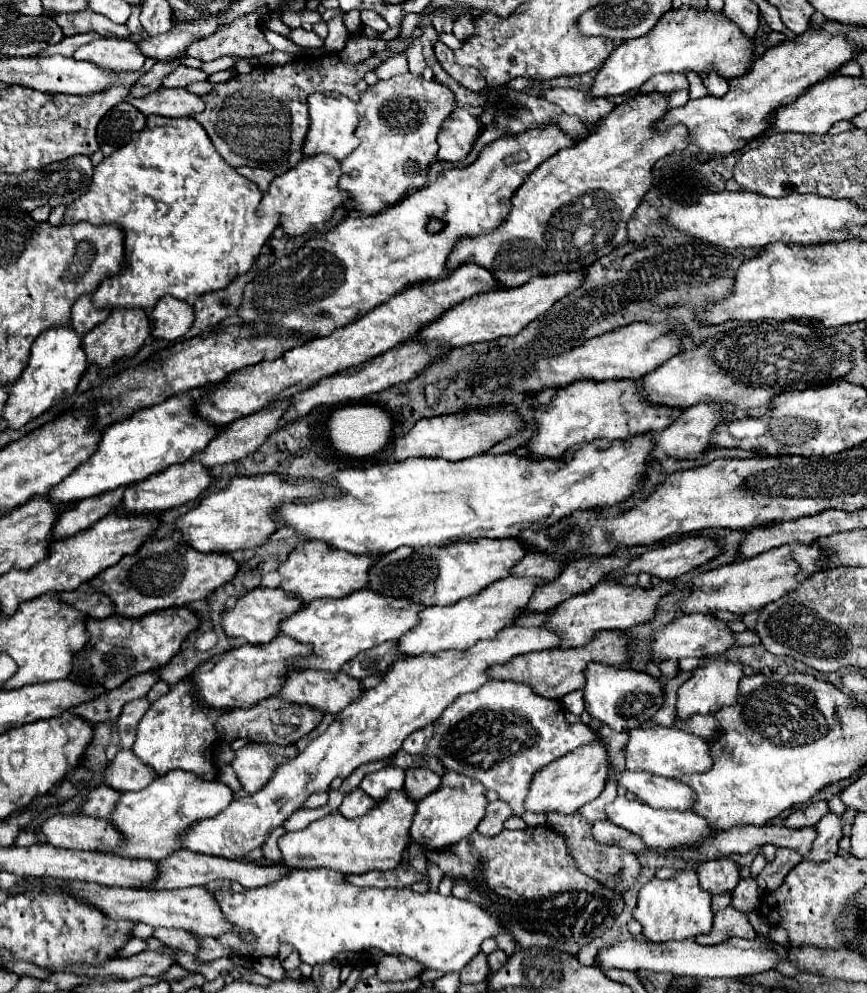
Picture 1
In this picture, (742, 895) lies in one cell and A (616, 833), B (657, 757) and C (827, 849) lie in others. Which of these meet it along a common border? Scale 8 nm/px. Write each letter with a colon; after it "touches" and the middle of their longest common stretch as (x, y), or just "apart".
A: apart
B: apart
C: apart

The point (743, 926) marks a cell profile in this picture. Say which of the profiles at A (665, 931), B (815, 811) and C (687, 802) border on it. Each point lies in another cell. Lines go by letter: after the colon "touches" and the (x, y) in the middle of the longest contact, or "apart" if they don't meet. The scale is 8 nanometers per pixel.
A: touches (710, 928)
B: apart
C: apart

